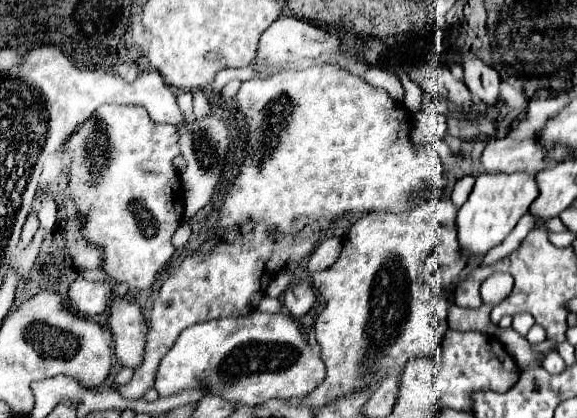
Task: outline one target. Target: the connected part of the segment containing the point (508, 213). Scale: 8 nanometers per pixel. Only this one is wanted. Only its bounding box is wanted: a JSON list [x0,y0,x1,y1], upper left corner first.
[457,172,539,254]

